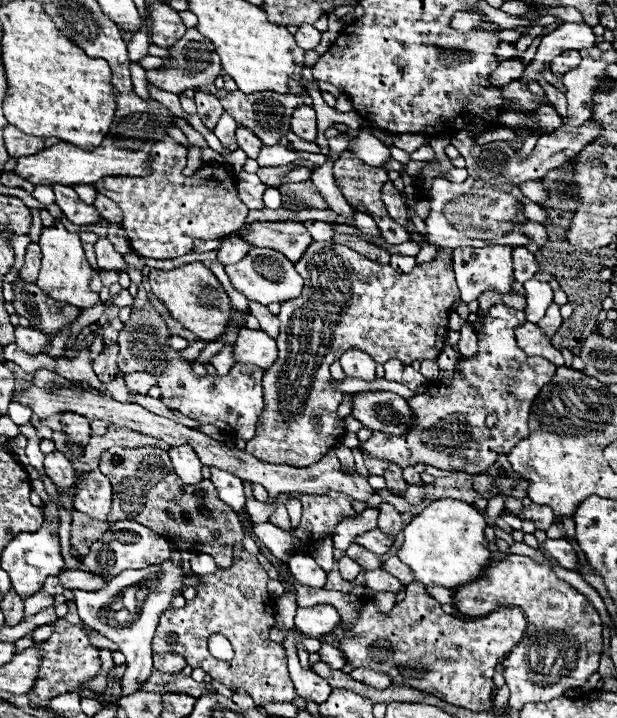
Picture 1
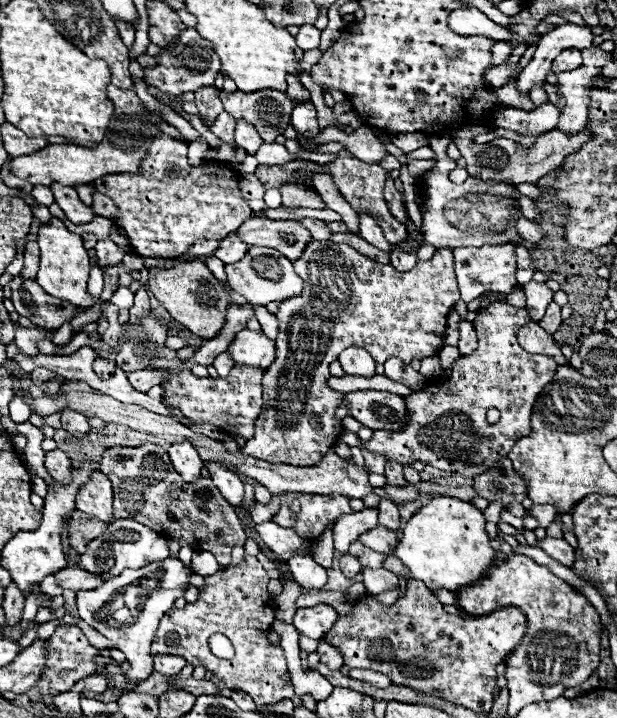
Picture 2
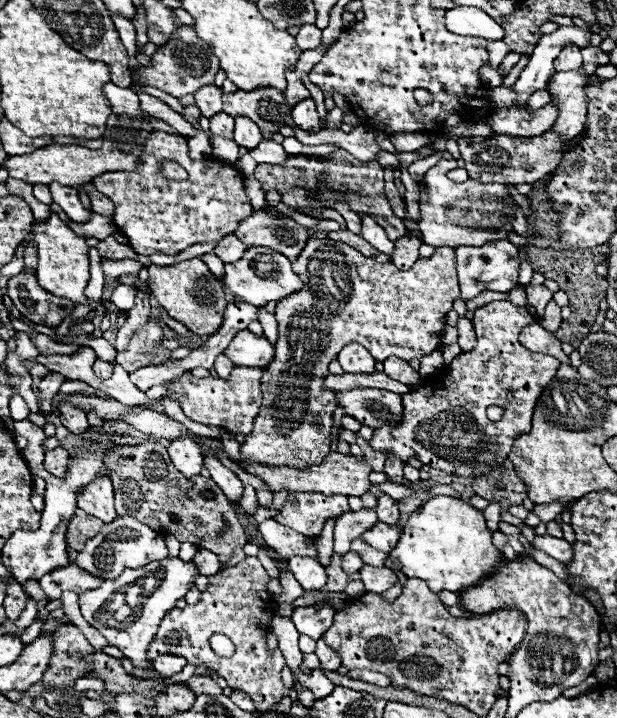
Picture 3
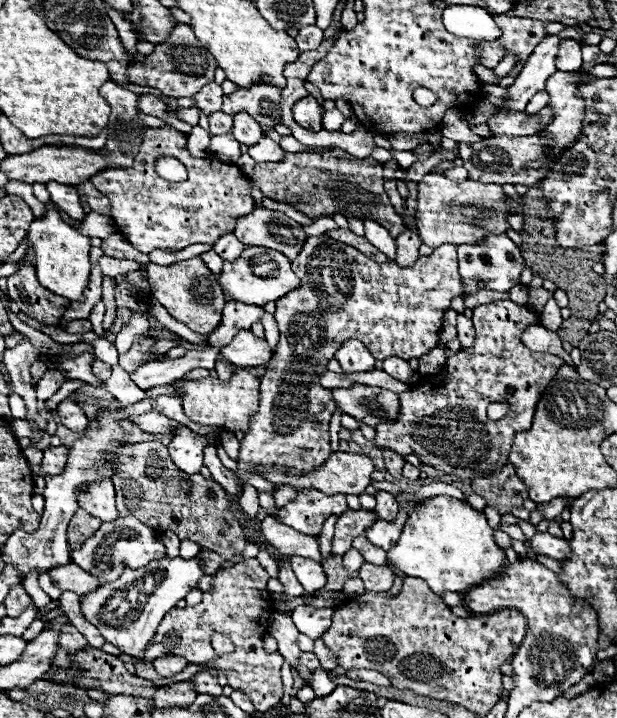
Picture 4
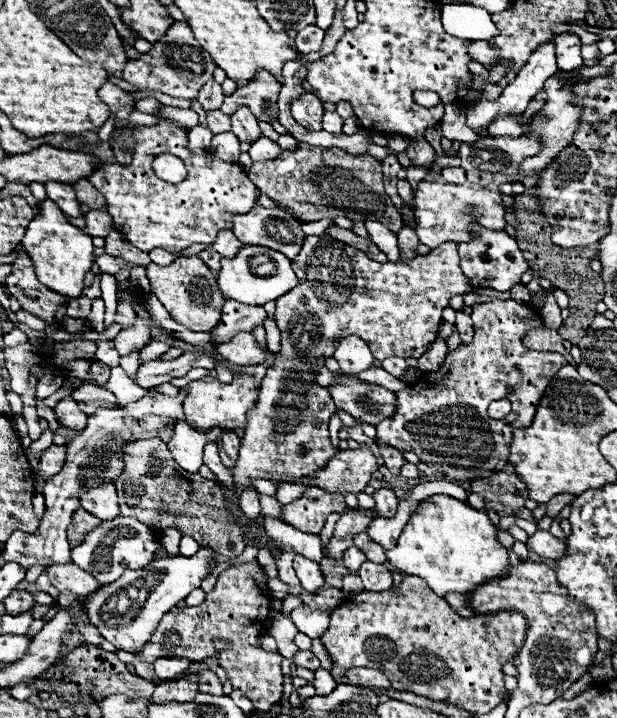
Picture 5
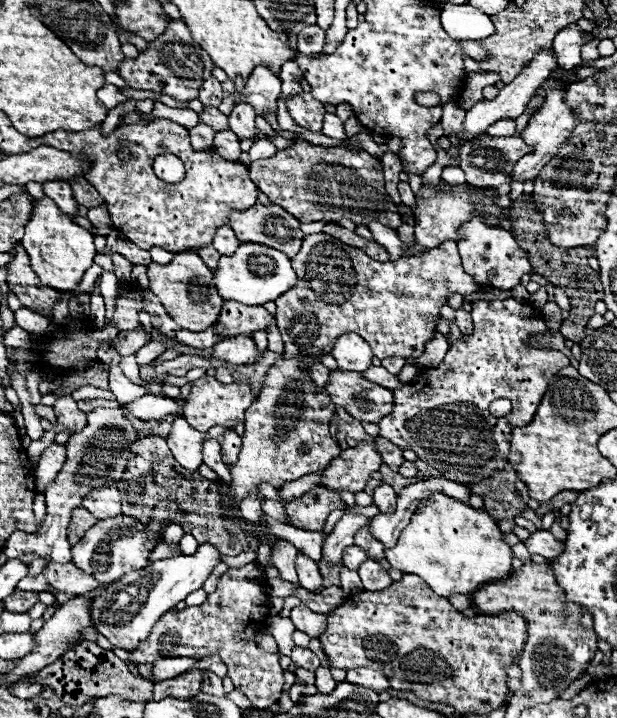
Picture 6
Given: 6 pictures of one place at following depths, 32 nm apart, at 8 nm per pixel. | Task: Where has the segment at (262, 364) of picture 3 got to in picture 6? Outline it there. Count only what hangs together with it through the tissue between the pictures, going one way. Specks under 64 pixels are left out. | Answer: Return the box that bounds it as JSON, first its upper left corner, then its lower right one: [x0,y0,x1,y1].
[212,334,262,366]

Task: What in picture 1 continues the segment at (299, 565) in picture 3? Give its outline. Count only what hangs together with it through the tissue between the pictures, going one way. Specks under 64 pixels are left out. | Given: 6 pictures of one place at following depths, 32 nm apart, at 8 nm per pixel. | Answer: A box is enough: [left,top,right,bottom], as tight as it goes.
[288,554,326,588]

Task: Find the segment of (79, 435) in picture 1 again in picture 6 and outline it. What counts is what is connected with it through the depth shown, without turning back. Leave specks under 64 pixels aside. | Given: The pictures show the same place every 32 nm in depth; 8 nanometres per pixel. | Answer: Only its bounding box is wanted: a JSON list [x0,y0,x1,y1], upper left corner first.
[54,394,86,432]

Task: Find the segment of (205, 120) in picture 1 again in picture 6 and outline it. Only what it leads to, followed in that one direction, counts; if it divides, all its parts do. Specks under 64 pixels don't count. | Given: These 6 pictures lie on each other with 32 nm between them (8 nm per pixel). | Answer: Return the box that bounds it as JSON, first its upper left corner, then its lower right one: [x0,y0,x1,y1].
[198,78,222,108]

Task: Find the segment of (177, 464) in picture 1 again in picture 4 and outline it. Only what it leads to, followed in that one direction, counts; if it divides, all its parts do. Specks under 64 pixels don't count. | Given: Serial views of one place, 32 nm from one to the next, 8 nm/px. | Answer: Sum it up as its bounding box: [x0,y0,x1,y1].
[168,426,208,474]

